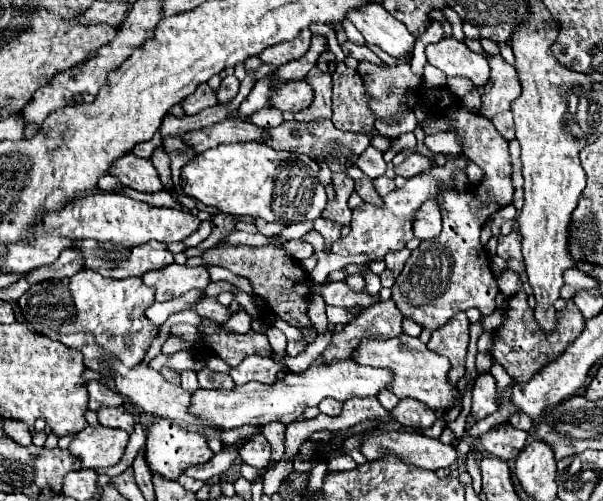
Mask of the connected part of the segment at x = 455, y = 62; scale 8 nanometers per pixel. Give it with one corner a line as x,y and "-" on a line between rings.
454,37
442,39
426,49
428,63
444,71
448,77
466,77
474,87
484,87
490,79
490,65
482,53
470,51
462,41

